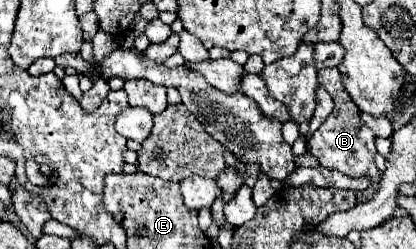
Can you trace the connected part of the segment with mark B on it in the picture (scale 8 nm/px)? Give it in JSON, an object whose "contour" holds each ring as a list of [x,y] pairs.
{"contour":[[[326,68],[318,72],[318,82],[326,88],[326,92],[332,96],[334,100],[334,110],[332,114],[324,120],[324,124],[314,132],[314,136],[310,138],[310,150],[312,156],[316,156],[316,160],[330,170],[338,170],[342,174],[348,174],[352,178],[360,178],[360,176],[370,176],[372,184],[378,182],[380,172],[374,164],[374,156],[376,156],[376,144],[374,144],[374,132],[360,120],[360,112],[354,106],[350,94],[346,94],[346,88],[342,86],[338,68]]]}

